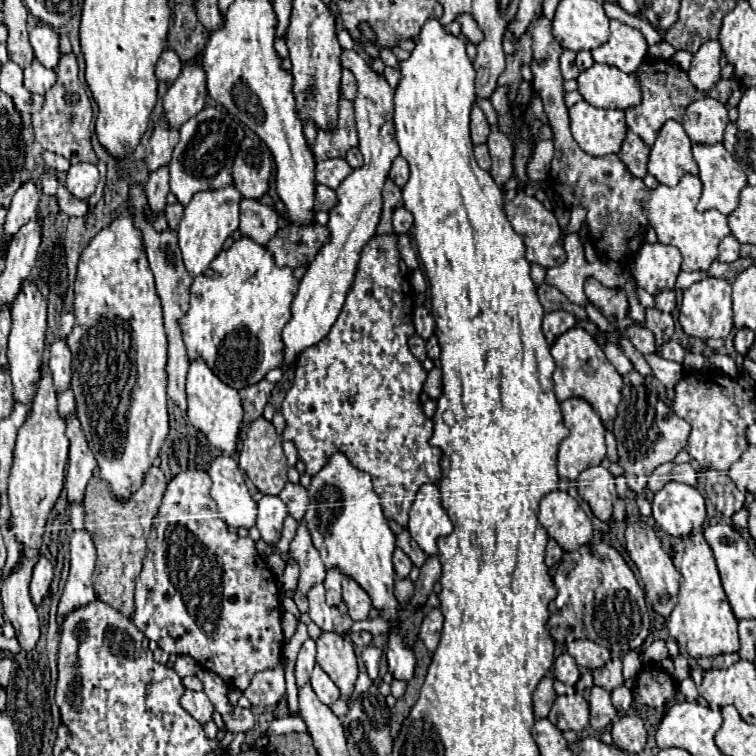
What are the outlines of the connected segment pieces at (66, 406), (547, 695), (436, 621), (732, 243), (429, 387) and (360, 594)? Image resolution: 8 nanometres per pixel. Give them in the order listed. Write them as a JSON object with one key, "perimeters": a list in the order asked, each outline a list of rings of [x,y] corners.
{"perimeters":[[[[70,390],[58,394],[58,414],[62,420],[68,420],[68,414],[74,414],[74,394]]],[[[544,676],[538,684],[538,688],[534,690],[534,716],[536,718],[546,718],[550,708],[552,708],[552,702],[556,700],[556,692],[552,688],[552,678]]],[[[432,608],[432,610],[426,614],[426,618],[422,620],[422,626],[420,626],[418,636],[424,640],[424,644],[426,644],[426,648],[428,648],[430,652],[434,652],[436,646],[438,646],[438,642],[440,642],[442,622],[444,622],[444,616],[442,616],[442,612],[440,612],[438,608]]],[[[726,236],[722,242],[720,242],[720,254],[718,254],[718,260],[720,262],[734,262],[740,258],[740,242],[736,242],[736,238],[732,236]]],[[[432,368],[428,372],[426,384],[424,384],[424,392],[434,400],[440,398],[440,394],[442,394],[442,370],[440,368]]],[[[344,576],[344,580],[342,580],[342,598],[348,604],[348,614],[352,620],[368,618],[372,600],[366,594],[366,590],[362,590],[360,584],[356,580],[352,580],[350,576]]]]}

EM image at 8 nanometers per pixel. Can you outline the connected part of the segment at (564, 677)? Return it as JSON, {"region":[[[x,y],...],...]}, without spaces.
{"region":[[[562,652],[556,660],[554,660],[554,668],[552,668],[552,674],[556,680],[564,682],[564,684],[576,684],[578,678],[580,678],[580,672],[578,672],[578,666],[574,662],[574,658],[568,654],[568,652]]]}

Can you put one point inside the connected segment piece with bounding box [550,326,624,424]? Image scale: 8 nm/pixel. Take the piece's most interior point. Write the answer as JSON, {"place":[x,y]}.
{"place":[582,371]}

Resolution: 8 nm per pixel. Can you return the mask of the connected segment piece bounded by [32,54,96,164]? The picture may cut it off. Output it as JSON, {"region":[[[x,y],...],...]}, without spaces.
{"region":[[[64,54],[60,58],[58,70],[56,70],[56,84],[52,86],[52,94],[56,100],[56,110],[58,114],[52,116],[44,116],[44,122],[38,124],[36,128],[36,120],[32,116],[32,126],[34,126],[34,136],[36,140],[42,144],[44,150],[50,150],[54,154],[64,156],[70,164],[78,164],[78,162],[90,162],[96,164],[96,154],[92,150],[90,144],[90,124],[92,124],[92,106],[86,94],[86,88],[82,86],[82,82],[78,80],[78,62],[74,58],[74,54]]]}

